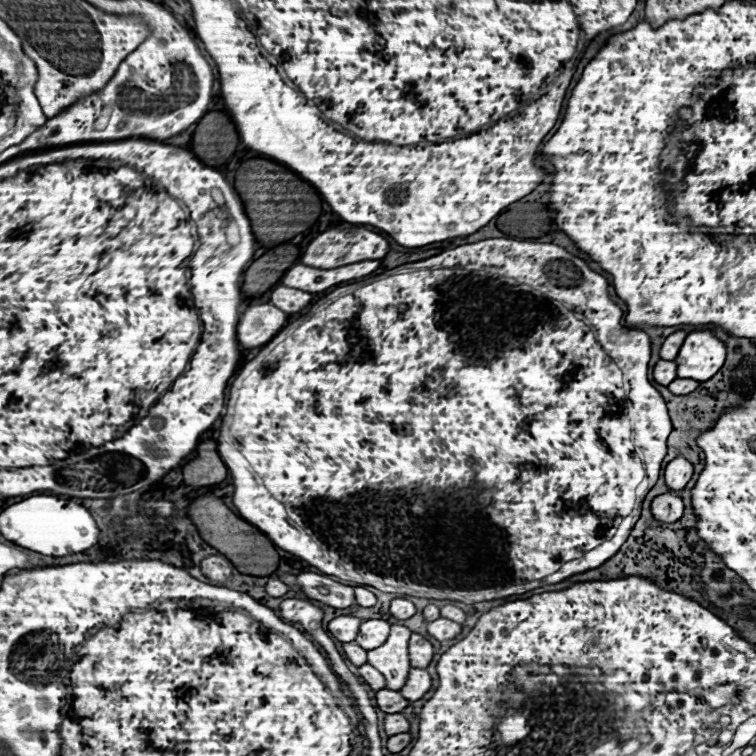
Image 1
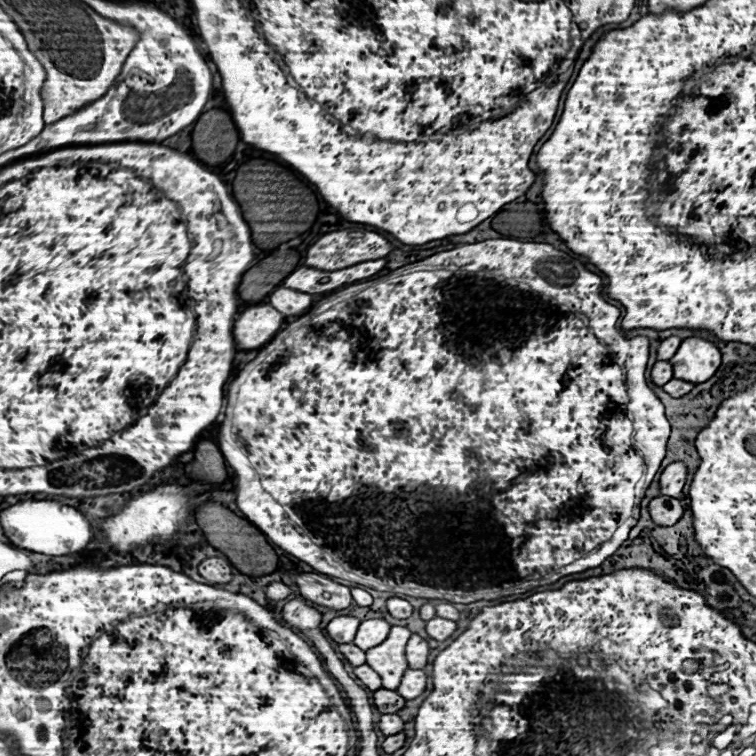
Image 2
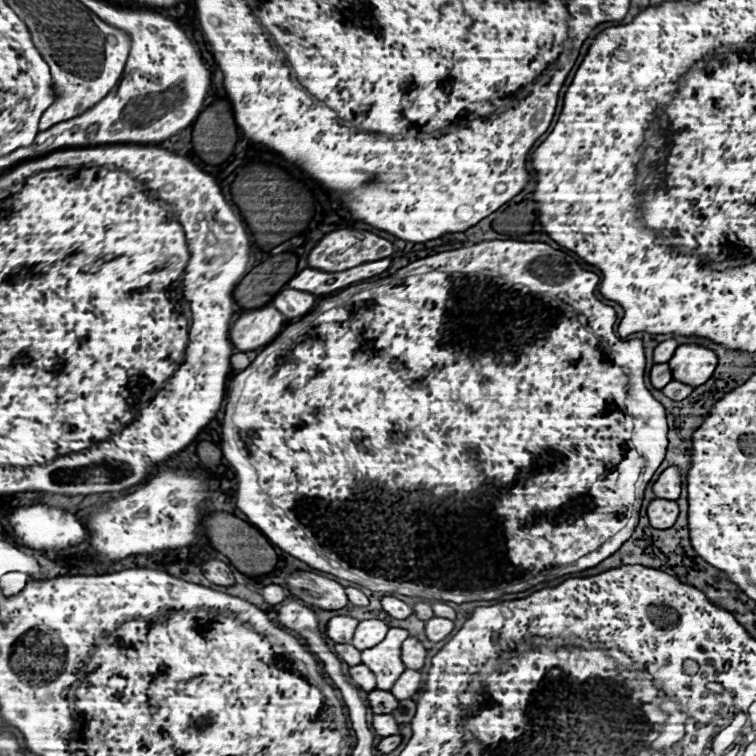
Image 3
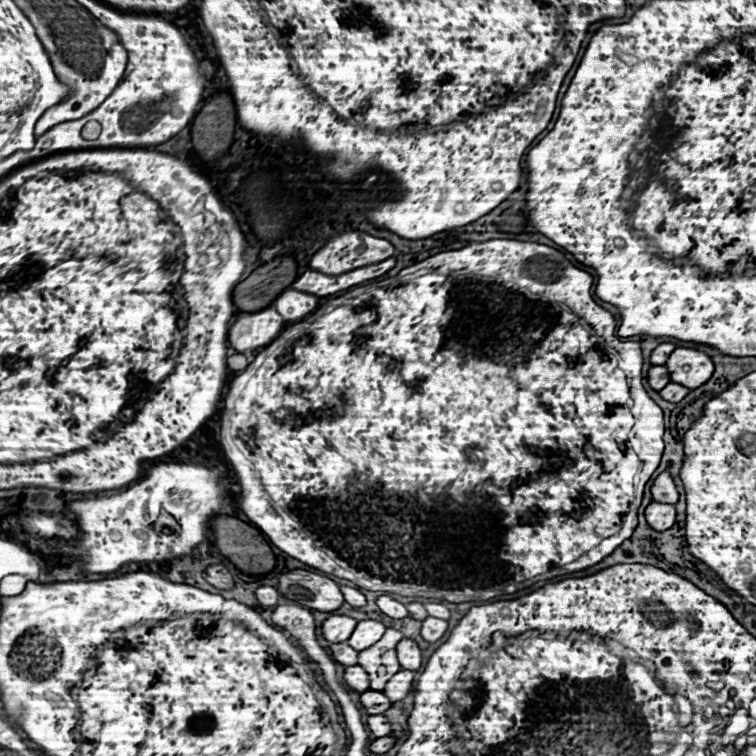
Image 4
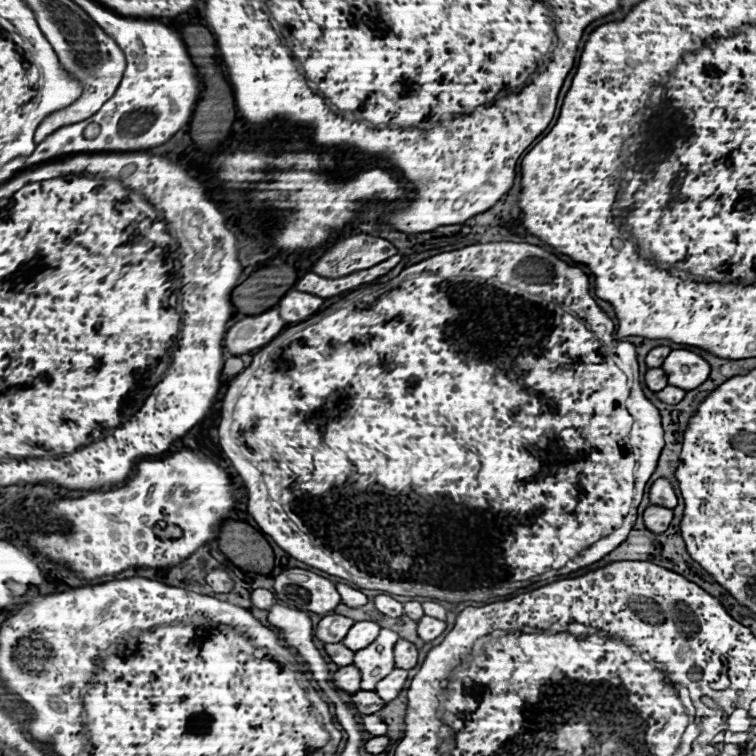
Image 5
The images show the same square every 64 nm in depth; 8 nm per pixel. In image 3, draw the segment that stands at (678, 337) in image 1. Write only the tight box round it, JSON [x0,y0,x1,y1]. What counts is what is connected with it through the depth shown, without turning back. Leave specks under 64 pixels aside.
[654,340,678,364]

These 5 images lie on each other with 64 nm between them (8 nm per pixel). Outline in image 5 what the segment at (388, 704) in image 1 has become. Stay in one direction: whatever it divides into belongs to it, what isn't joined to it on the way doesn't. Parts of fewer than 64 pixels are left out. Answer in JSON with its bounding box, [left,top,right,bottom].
[352,692,384,714]

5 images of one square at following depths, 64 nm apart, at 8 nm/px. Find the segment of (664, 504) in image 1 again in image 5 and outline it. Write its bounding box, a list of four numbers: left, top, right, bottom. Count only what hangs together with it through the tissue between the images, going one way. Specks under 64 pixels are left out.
[644,506,672,532]

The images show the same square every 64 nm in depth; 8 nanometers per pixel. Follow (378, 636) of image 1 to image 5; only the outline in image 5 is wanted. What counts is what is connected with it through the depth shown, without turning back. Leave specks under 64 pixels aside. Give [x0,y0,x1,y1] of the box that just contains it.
[344,620,382,652]

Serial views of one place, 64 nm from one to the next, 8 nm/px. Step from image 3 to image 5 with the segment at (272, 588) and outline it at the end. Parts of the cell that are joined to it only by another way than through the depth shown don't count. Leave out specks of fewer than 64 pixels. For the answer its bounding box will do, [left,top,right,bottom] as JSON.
[252,588,276,610]

